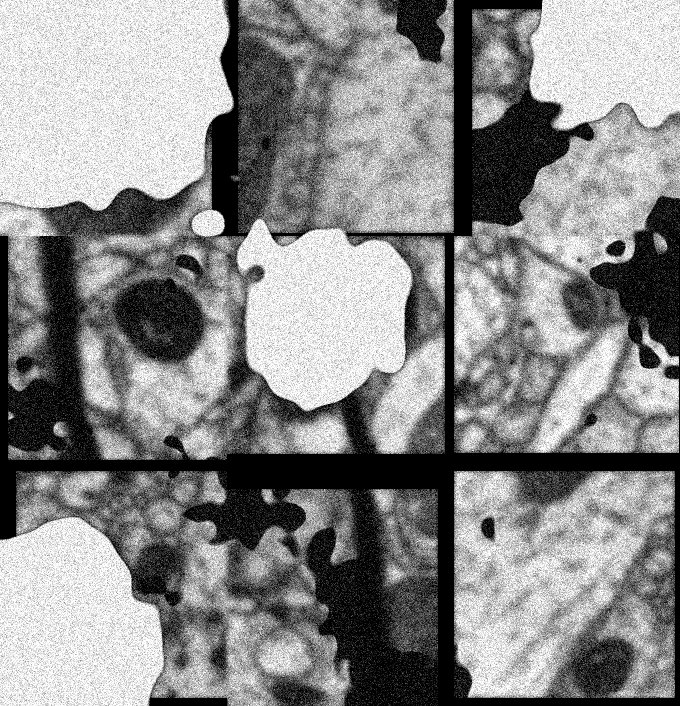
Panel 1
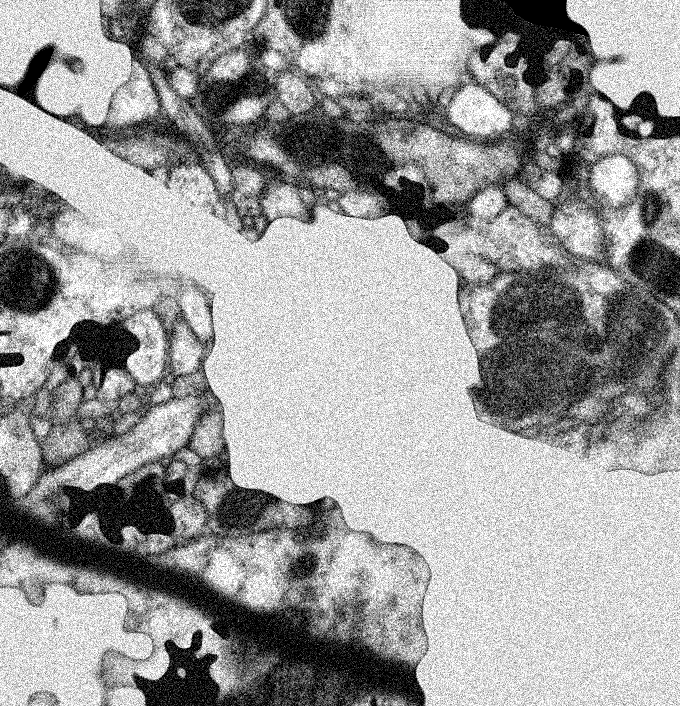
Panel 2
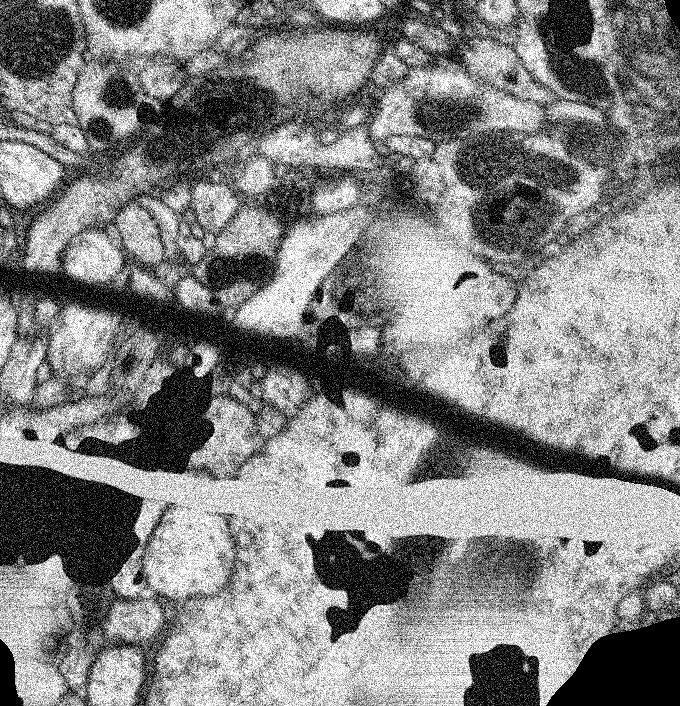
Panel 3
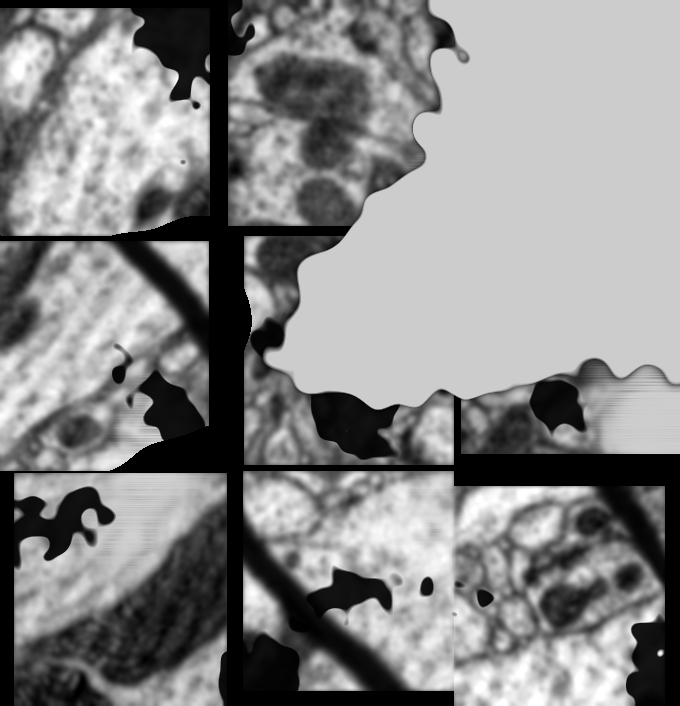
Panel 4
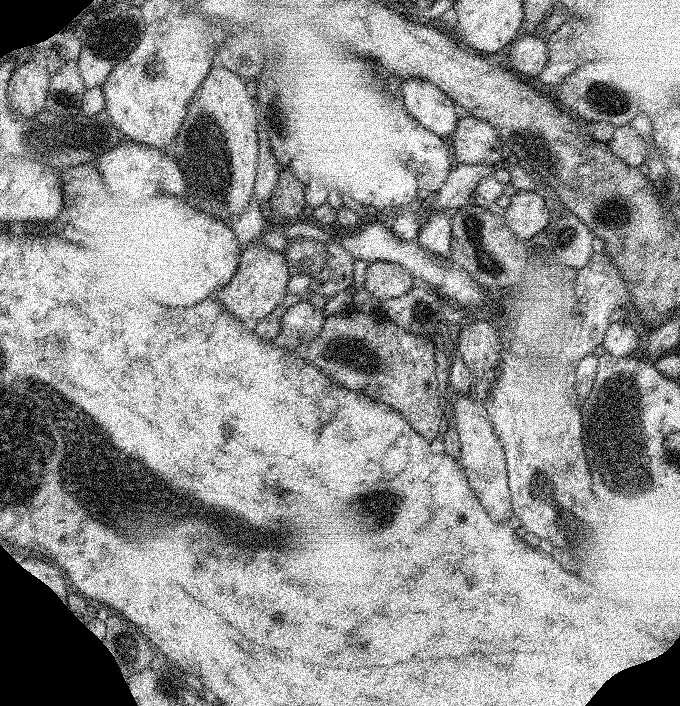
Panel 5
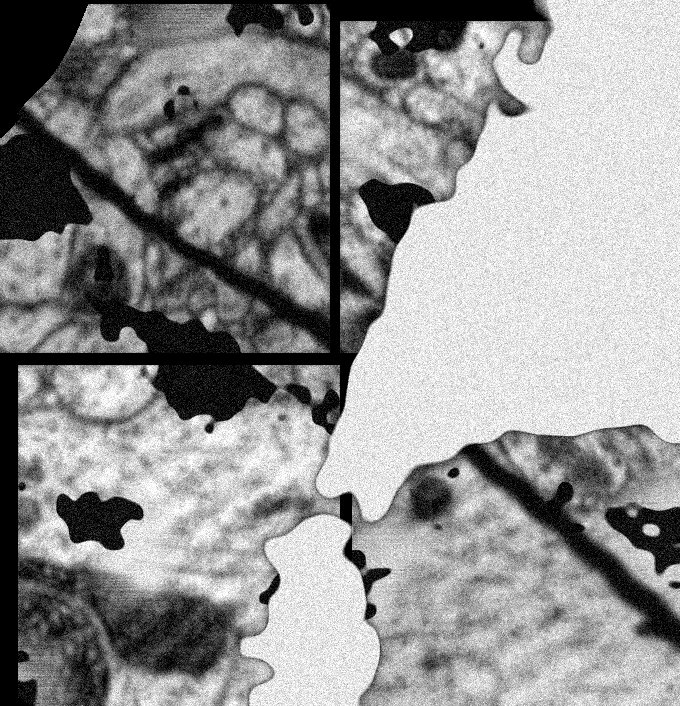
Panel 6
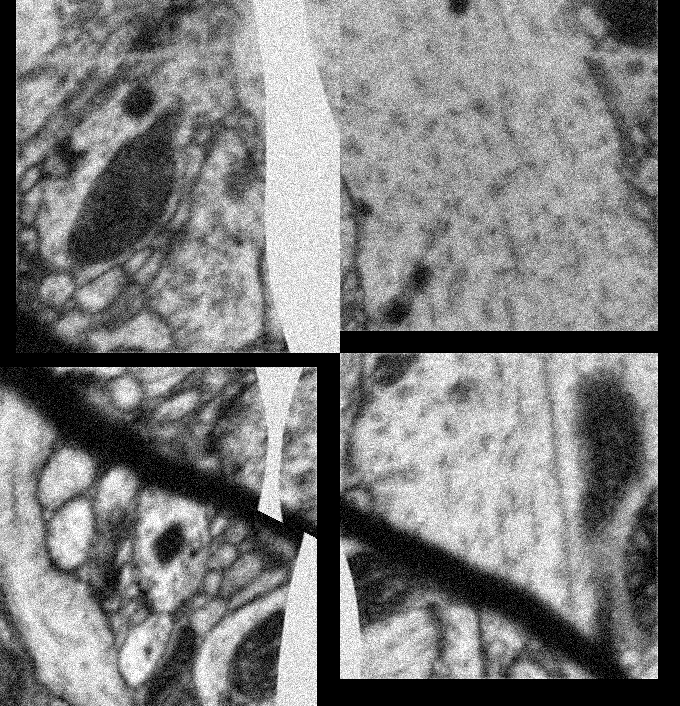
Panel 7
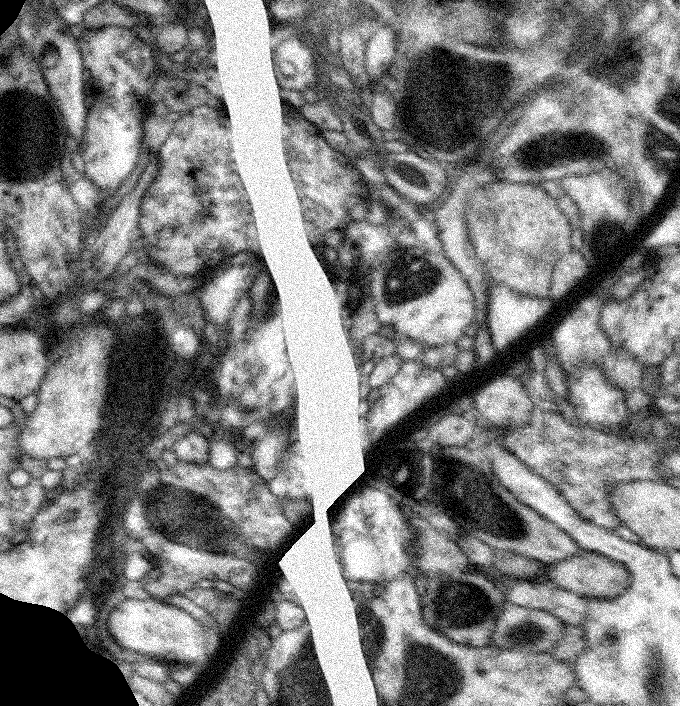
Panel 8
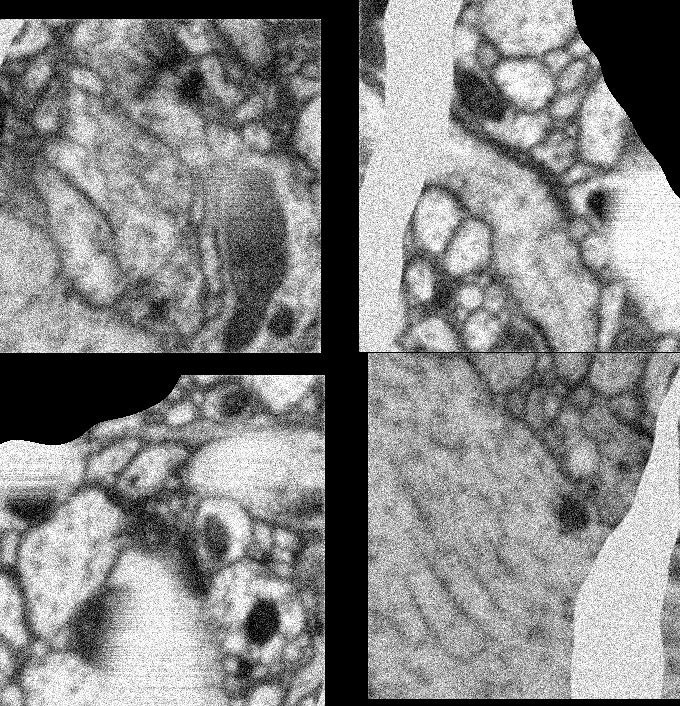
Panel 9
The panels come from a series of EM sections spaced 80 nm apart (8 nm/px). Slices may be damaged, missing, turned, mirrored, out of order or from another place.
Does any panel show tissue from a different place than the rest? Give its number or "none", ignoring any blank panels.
8

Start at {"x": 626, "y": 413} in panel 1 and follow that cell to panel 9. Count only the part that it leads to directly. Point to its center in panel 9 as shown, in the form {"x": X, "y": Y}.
{"x": 502, "y": 365}

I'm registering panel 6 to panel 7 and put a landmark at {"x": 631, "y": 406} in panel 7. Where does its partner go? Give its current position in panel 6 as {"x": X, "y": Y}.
{"x": 168, "y": 657}

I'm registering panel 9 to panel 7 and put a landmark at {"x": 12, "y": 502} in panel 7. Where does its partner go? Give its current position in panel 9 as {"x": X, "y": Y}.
{"x": 499, "y": 198}

